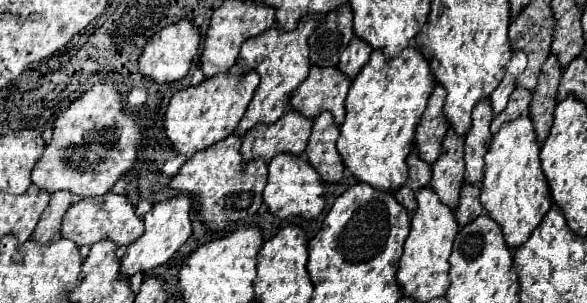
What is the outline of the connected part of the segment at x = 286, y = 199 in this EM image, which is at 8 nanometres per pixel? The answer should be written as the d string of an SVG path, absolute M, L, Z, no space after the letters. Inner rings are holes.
M276 154L268 164L268 182L264 188L264 202L270 212L278 218L304 216L308 220L316 218L324 208L324 182L320 174L310 166L304 154Z

